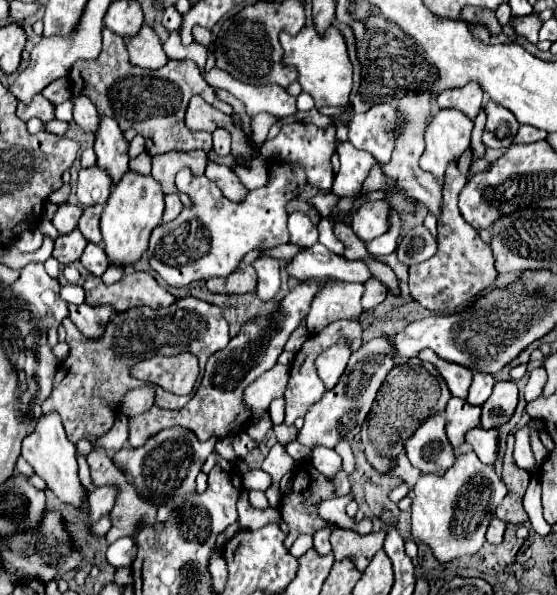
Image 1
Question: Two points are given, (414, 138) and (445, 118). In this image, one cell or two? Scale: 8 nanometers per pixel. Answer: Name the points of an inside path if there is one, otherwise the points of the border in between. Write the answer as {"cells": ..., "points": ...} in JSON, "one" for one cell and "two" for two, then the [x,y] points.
{"cells":"two","points":[[430,117],[424,133],[425,151],[420,157],[419,164],[424,171],[430,172],[436,179],[441,180]]}

